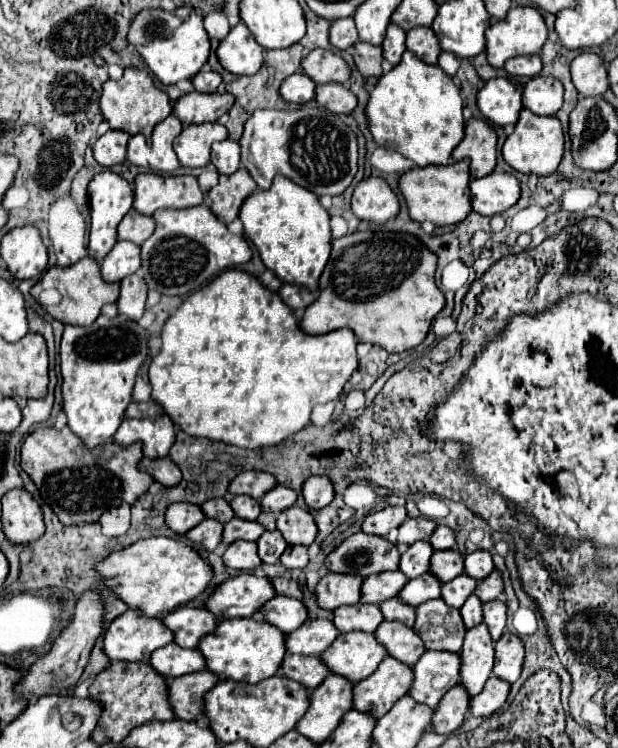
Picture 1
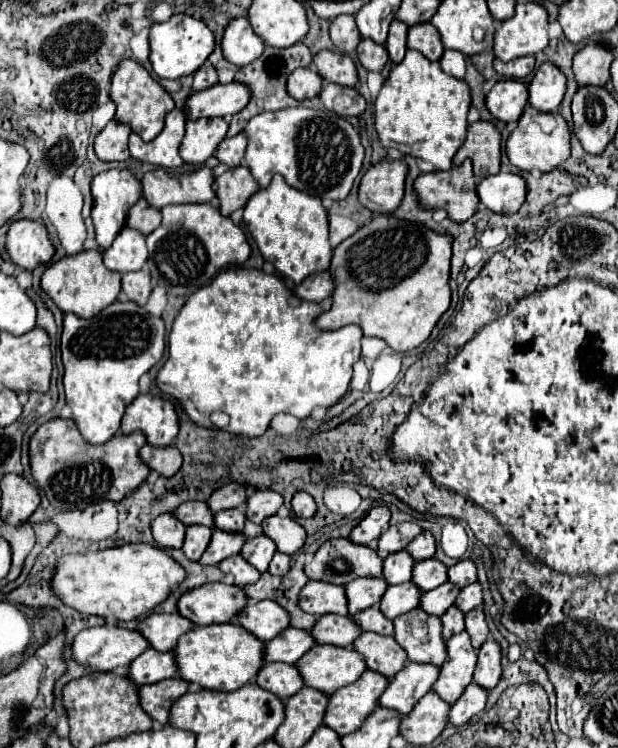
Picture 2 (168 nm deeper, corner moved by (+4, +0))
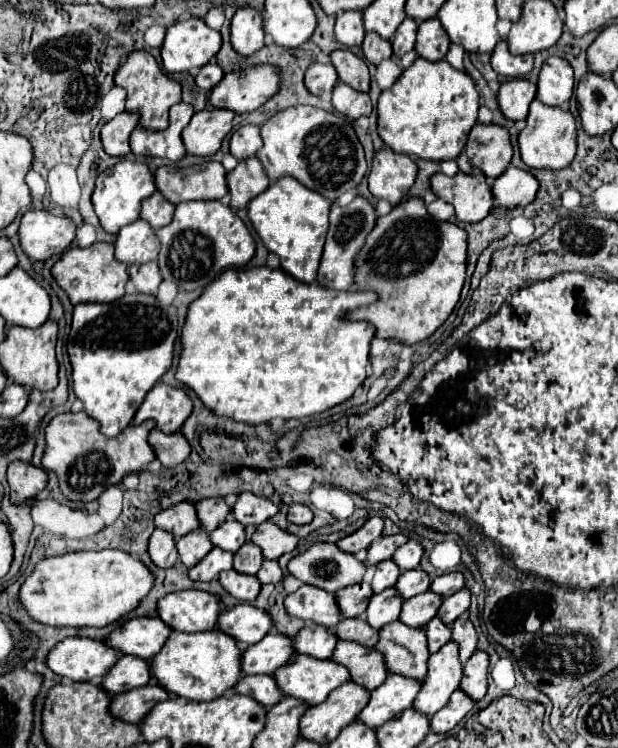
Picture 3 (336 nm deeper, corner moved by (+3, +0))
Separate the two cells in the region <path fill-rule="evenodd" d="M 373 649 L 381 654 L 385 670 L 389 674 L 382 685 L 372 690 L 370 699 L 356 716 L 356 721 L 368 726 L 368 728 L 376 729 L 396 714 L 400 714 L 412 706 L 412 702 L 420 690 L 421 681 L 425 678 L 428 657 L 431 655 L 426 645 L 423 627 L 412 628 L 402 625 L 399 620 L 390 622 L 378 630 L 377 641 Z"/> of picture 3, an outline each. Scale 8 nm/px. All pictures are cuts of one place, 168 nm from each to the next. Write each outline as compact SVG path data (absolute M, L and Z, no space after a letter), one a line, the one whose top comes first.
M396 620L378 630L373 649L381 654L389 674L423 681L429 654L423 627L402 625Z
M388 674L384 683L372 690L370 699L356 716L356 721L368 728L379 728L396 714L410 708L420 687L421 681L401 677L401 674Z

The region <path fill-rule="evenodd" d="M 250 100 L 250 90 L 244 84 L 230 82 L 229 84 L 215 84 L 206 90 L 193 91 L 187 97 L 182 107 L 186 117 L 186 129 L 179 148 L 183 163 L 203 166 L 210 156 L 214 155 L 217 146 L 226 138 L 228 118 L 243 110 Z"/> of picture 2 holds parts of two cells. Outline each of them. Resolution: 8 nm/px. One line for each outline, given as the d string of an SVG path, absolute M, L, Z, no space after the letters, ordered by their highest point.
M230 82L215 84L206 90L193 91L182 107L186 119L224 117L230 118L243 110L250 100L250 90L244 84Z
M224 117L186 119L186 129L179 148L183 163L203 166L226 138L228 120Z

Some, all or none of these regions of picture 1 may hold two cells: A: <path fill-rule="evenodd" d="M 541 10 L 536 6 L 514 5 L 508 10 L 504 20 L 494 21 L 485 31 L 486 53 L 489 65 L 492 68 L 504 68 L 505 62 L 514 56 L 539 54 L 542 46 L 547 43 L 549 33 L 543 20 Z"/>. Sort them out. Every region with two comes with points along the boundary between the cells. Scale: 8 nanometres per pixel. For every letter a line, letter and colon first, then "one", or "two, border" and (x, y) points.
A: one

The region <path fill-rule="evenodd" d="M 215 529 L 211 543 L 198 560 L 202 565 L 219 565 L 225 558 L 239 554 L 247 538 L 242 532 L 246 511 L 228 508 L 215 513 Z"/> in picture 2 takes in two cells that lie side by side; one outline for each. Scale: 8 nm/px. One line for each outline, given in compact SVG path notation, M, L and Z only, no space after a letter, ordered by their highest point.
M228 508L215 513L215 529L226 532L241 532L246 521L246 511L239 508Z
M212 529L212 531L211 543L198 560L202 565L219 565L225 558L239 554L247 541L242 531L239 533L219 529Z

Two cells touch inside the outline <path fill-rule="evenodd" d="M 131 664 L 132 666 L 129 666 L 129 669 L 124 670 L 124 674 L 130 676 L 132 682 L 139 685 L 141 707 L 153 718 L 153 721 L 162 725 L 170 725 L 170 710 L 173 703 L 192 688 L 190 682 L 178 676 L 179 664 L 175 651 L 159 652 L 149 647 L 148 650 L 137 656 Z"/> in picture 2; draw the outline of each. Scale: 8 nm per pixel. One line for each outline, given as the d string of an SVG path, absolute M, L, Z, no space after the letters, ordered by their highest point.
M149 647L131 664L129 669L124 670L124 674L130 676L132 682L138 684L139 687L174 678L179 674L175 651L159 652Z
M178 675L153 684L144 684L139 688L141 707L153 718L153 721L170 725L170 710L173 703L191 688L190 682Z

